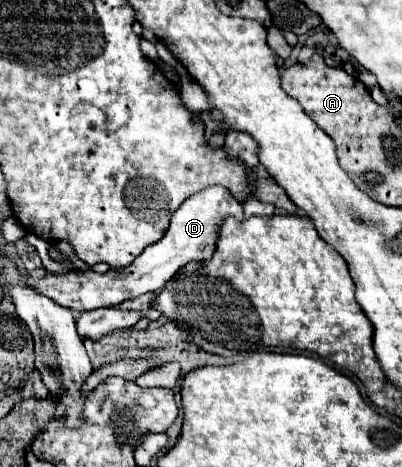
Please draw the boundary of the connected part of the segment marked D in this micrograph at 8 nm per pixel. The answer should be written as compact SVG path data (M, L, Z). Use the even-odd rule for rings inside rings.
M210 186L194 196L190 196L172 216L170 228L164 234L162 240L156 244L150 244L128 268L120 270L108 270L106 274L96 274L92 270L84 272L66 272L66 274L52 274L48 272L44 278L34 280L34 290L48 296L56 304L86 312L96 308L108 308L118 306L128 298L142 296L146 292L158 292L182 266L188 262L204 262L212 258L212 252L216 248L220 222L224 218L234 216L236 220L244 218L244 206L224 190L224 186Z

